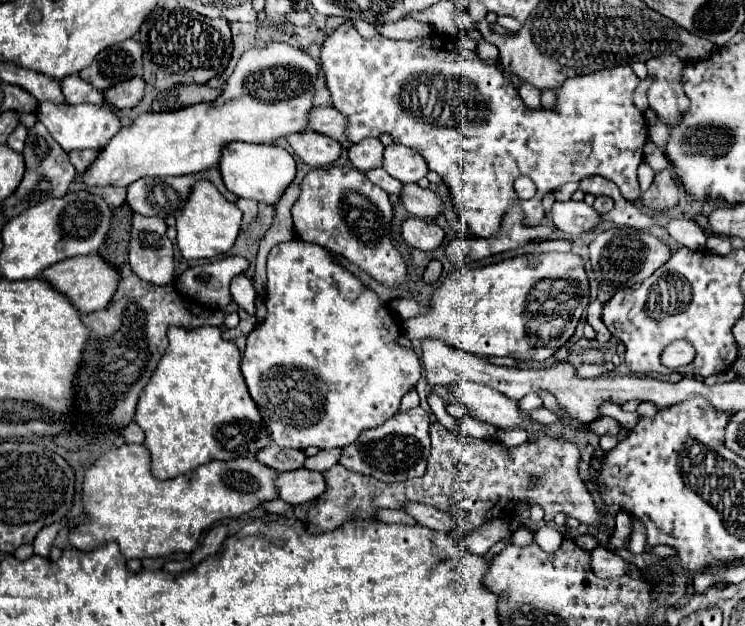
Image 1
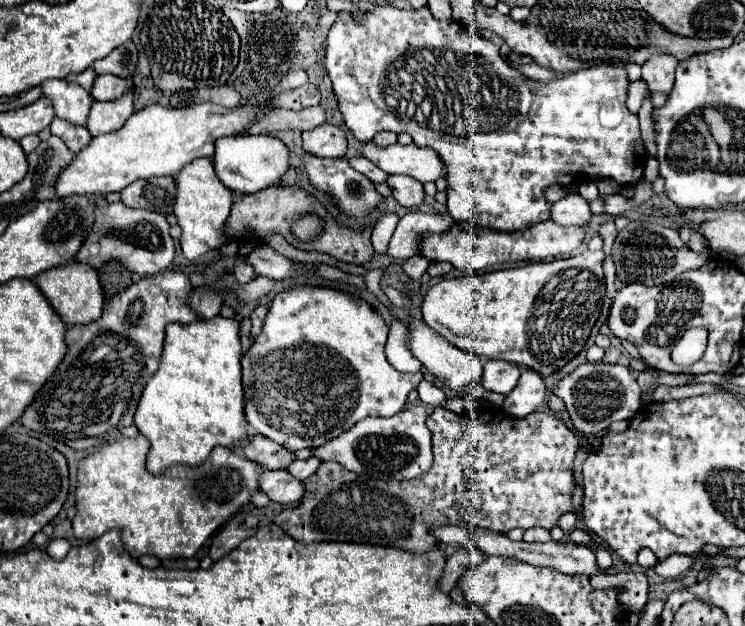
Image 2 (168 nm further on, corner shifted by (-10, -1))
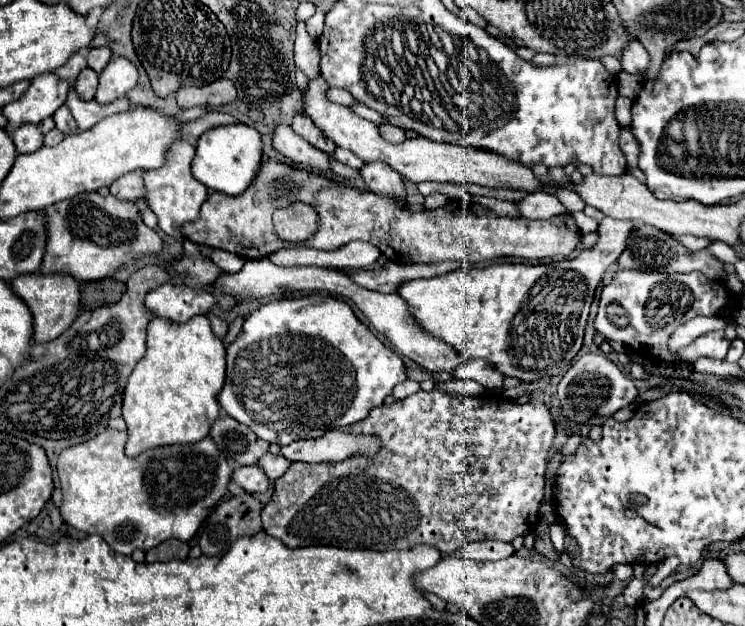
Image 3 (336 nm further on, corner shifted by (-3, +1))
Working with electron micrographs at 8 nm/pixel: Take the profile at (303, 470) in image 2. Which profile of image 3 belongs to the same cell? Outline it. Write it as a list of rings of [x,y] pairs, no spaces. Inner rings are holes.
[[[264,453],[260,459],[258,459],[258,467],[266,473],[268,481],[276,481],[280,475],[284,475],[284,471],[288,469],[288,459],[284,459],[282,455],[272,455],[272,453]]]

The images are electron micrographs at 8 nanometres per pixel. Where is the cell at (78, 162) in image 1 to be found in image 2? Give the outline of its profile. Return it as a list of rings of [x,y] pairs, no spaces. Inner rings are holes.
[[[53,119],[53,123],[51,123],[51,131],[53,131],[53,135],[57,135],[57,137],[61,137],[63,139],[63,143],[73,151],[73,153],[79,153],[83,147],[87,147],[89,145],[89,141],[91,141],[91,135],[87,133],[87,129],[85,127],[81,127],[81,125],[71,125],[71,123],[67,123],[67,121],[63,121],[63,119]]]

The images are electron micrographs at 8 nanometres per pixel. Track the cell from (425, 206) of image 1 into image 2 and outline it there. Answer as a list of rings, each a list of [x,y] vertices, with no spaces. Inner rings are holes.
[[[391,175],[387,185],[393,187],[393,197],[399,201],[399,205],[403,205],[407,209],[417,209],[425,199],[423,183],[419,183],[417,179],[411,179],[407,175]]]

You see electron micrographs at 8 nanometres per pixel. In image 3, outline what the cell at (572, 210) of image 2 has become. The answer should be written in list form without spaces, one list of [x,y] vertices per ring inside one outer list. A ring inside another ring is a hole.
[[[536,191],[536,193],[528,193],[526,197],[522,197],[520,201],[514,201],[520,215],[528,217],[528,219],[550,219],[552,215],[562,215],[566,213],[566,209],[562,207],[562,203],[548,193]]]

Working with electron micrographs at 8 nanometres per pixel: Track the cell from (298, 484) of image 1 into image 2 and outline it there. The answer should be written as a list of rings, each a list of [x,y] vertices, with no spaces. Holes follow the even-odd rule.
[[[263,471],[259,479],[261,491],[271,499],[281,505],[297,505],[301,503],[305,495],[305,483],[295,479],[289,471]]]

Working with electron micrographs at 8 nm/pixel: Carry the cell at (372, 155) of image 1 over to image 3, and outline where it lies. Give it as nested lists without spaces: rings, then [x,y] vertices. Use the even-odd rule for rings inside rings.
[[[380,125],[380,135],[390,143],[402,143],[406,141],[406,131],[394,125]]]

